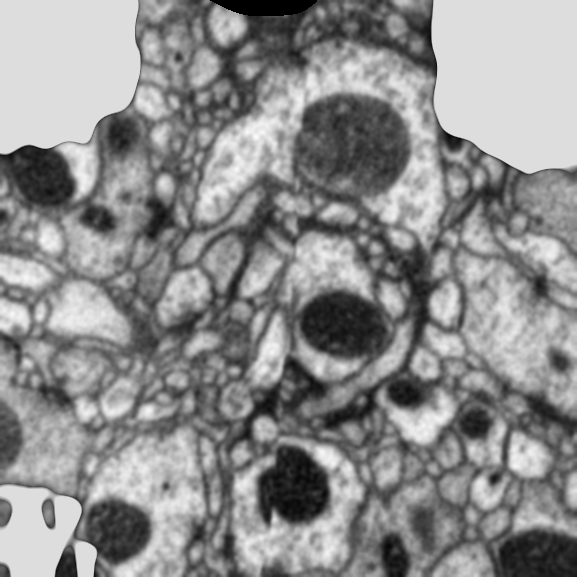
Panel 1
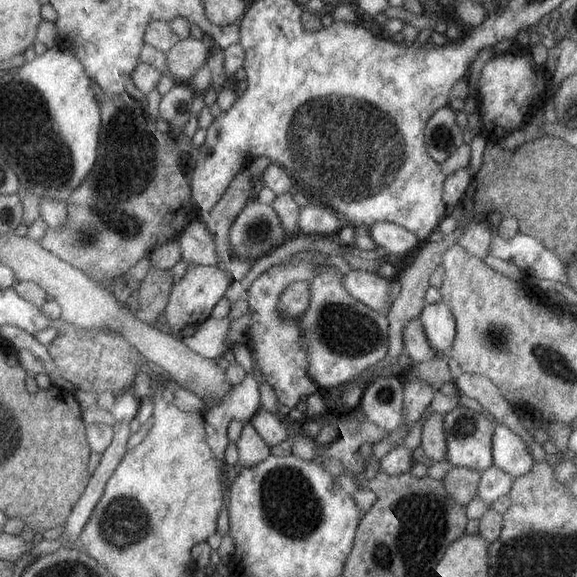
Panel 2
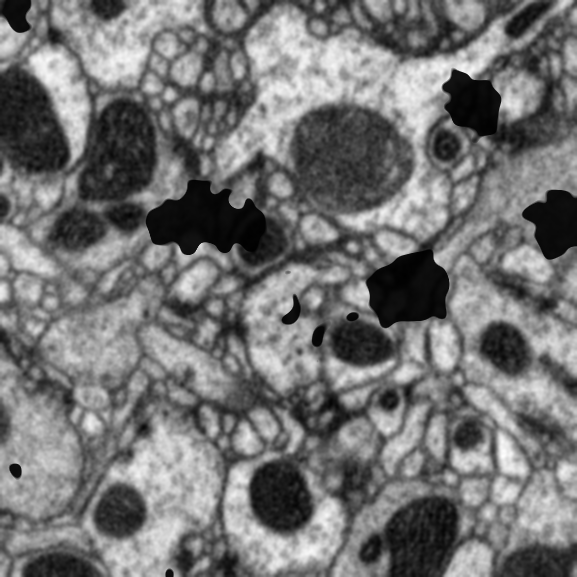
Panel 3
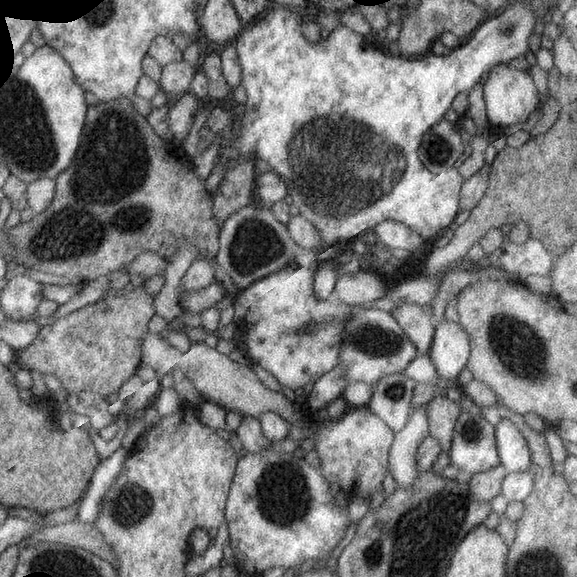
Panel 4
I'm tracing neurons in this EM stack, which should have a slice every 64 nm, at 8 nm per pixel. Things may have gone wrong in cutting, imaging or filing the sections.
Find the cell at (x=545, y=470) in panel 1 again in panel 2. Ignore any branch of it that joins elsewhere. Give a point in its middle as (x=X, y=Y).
(x=510, y=455)

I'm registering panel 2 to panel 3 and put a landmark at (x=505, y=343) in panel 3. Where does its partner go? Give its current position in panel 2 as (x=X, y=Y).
(x=500, y=335)

